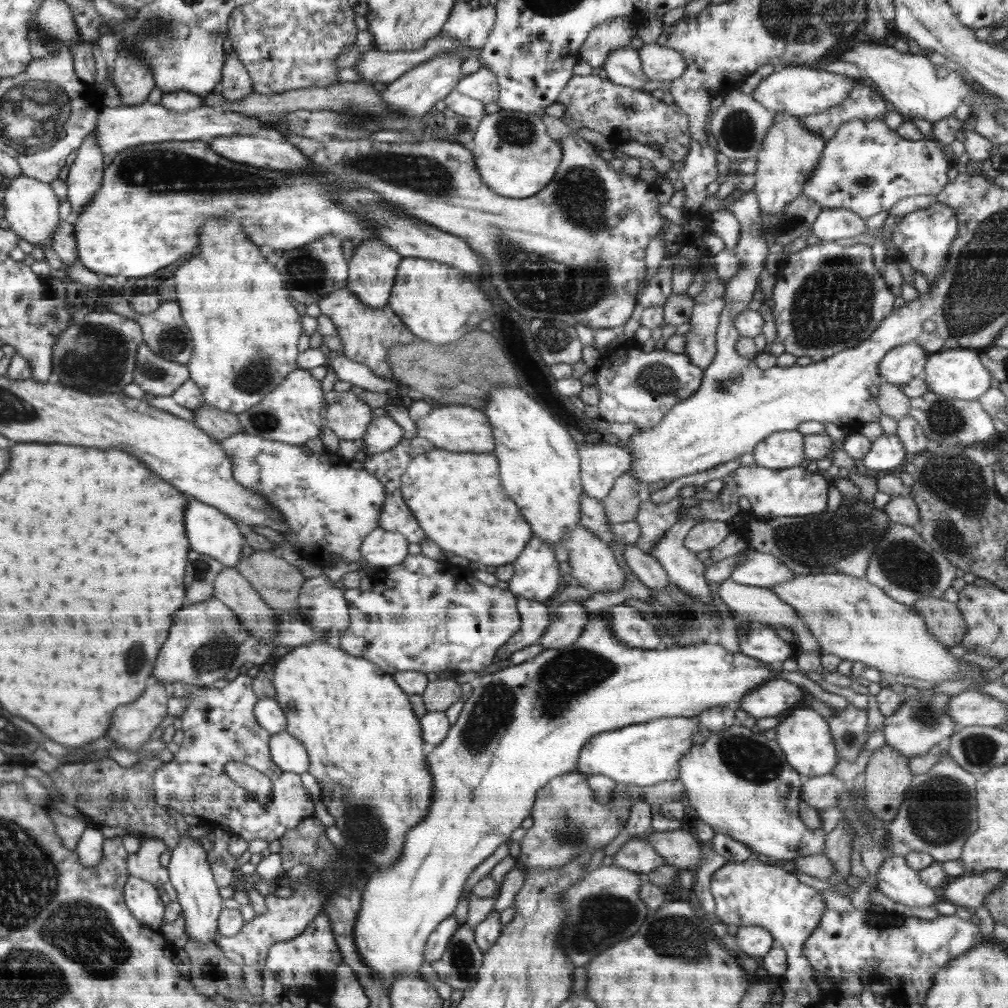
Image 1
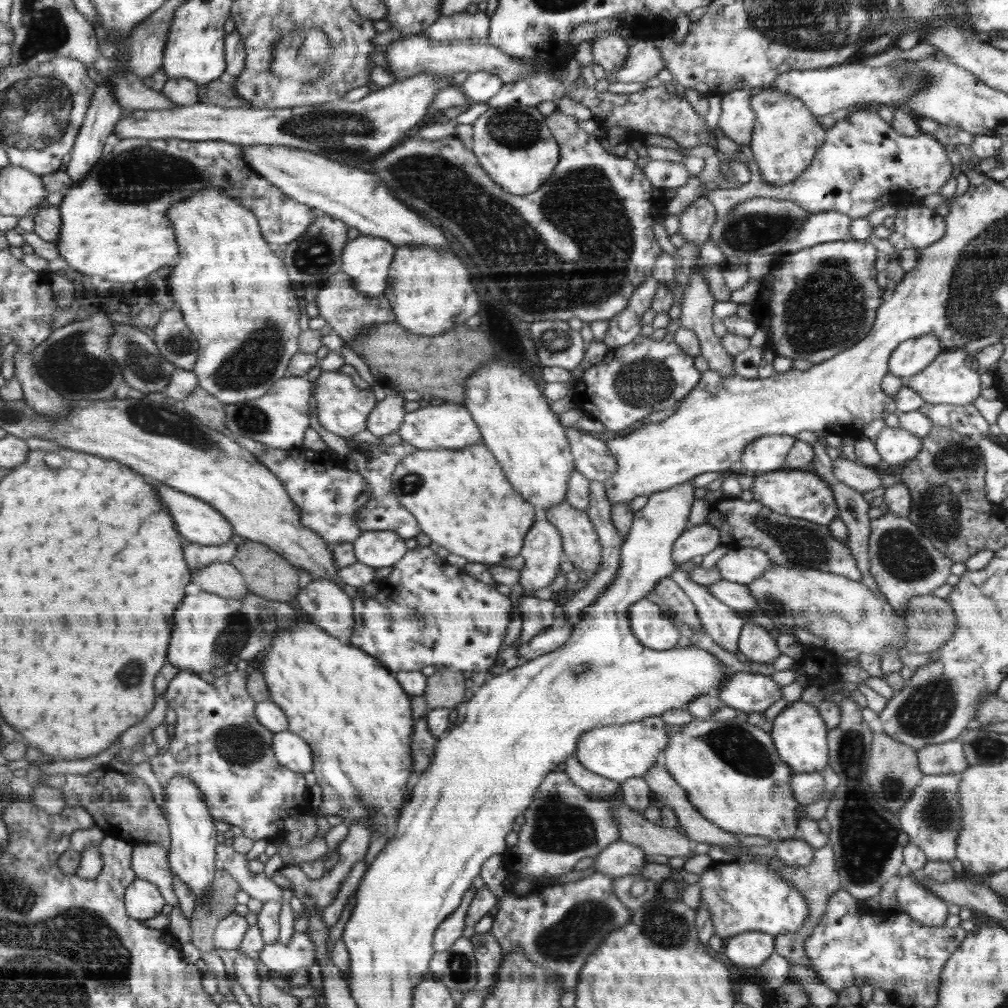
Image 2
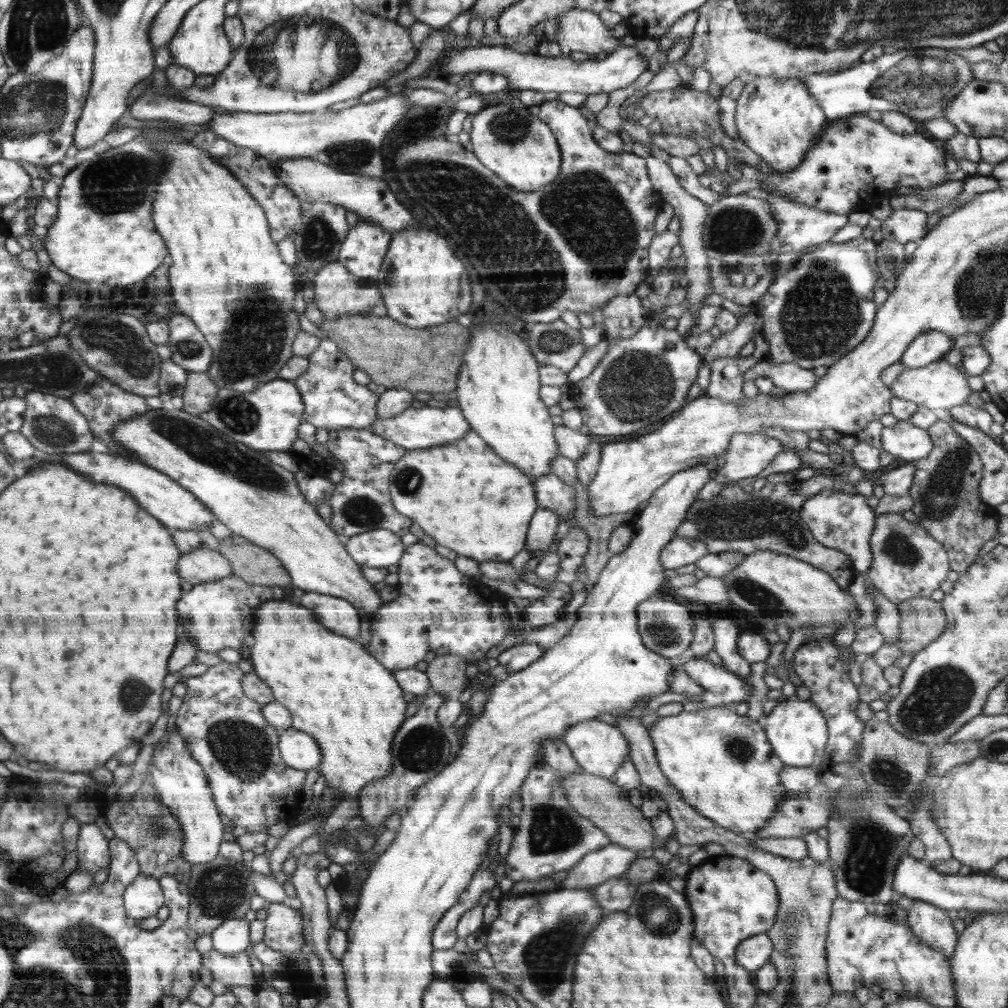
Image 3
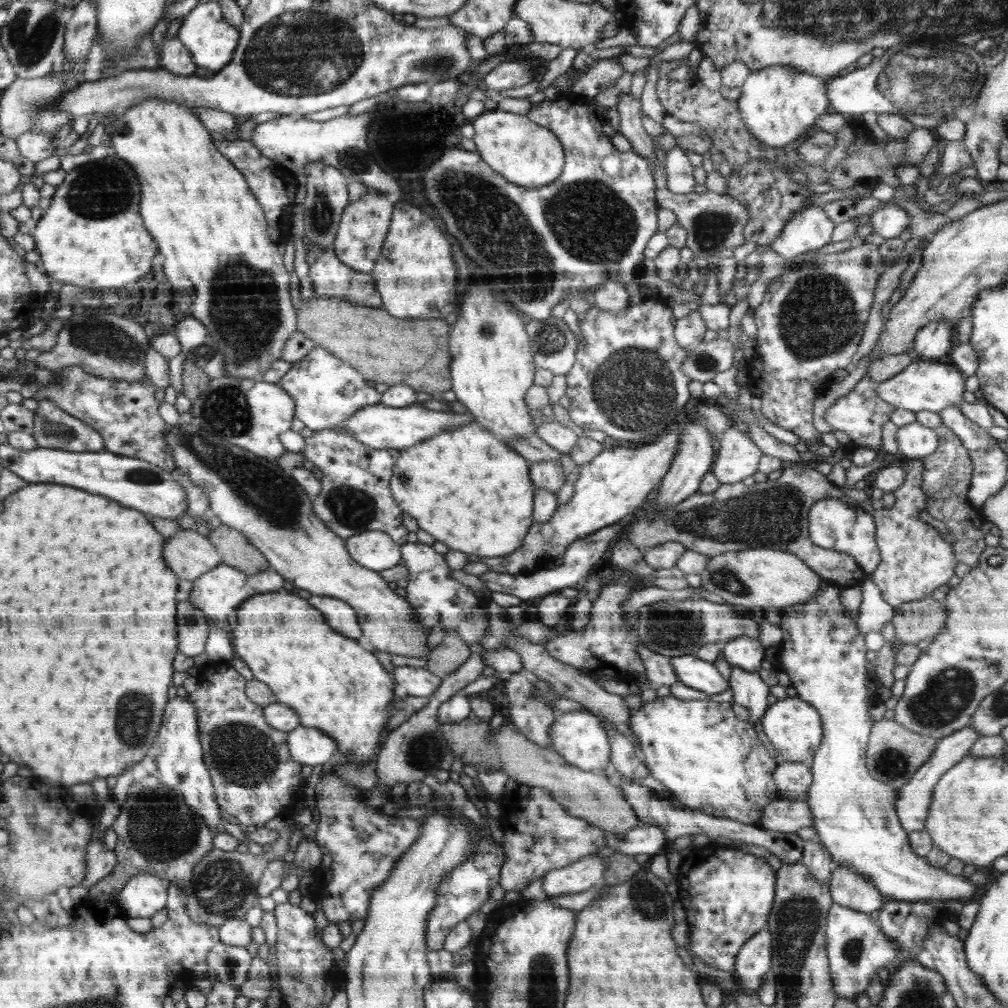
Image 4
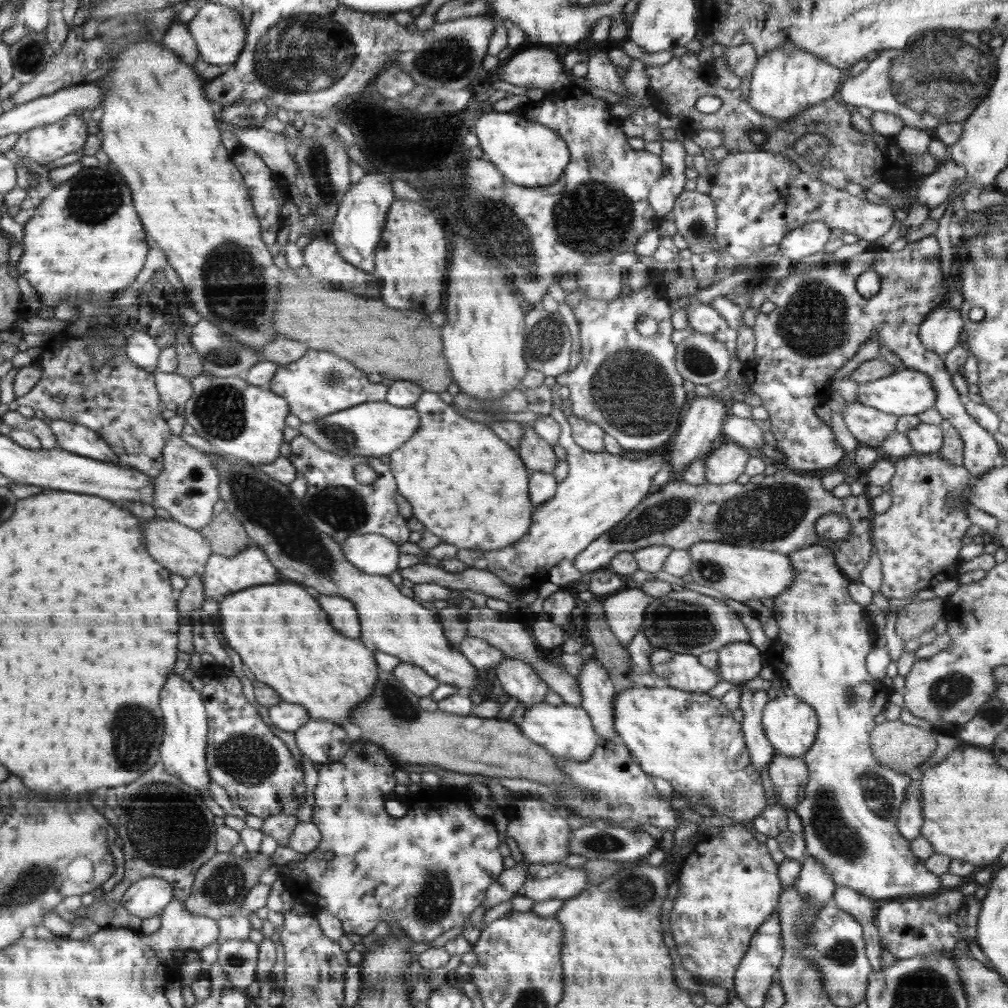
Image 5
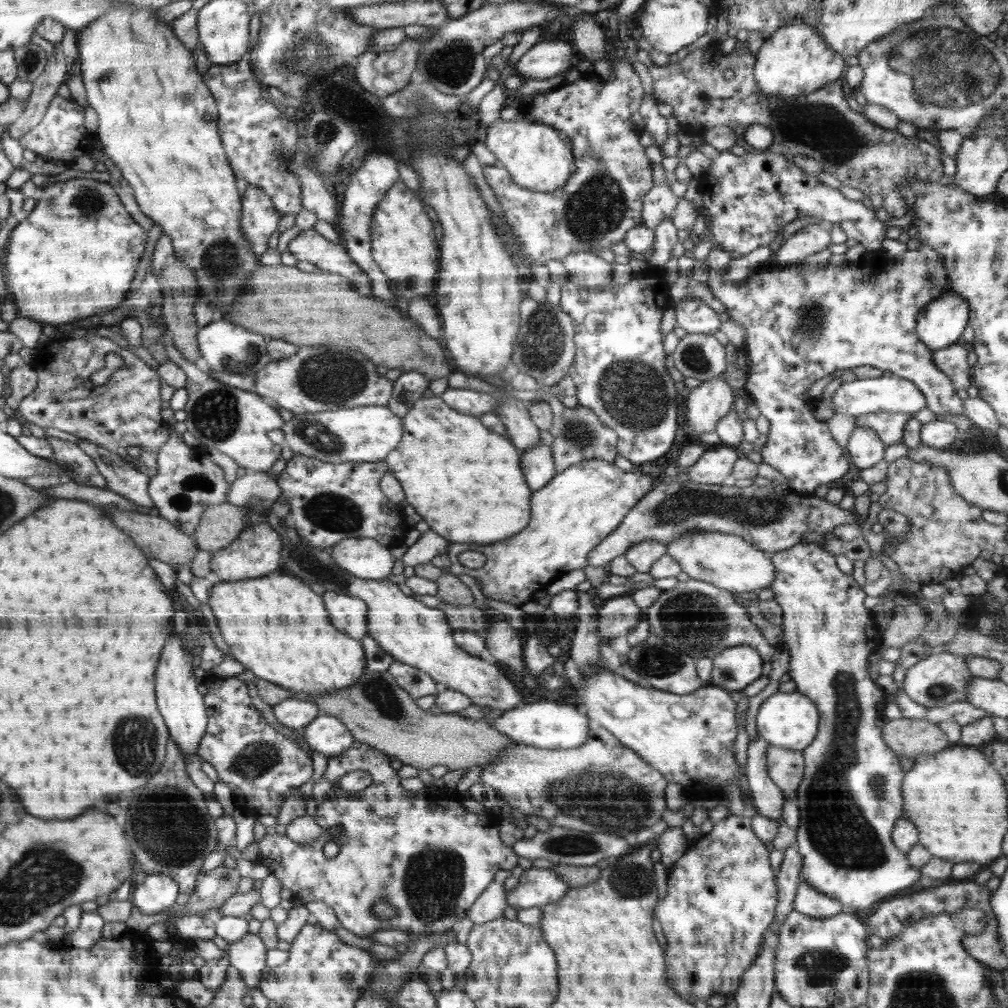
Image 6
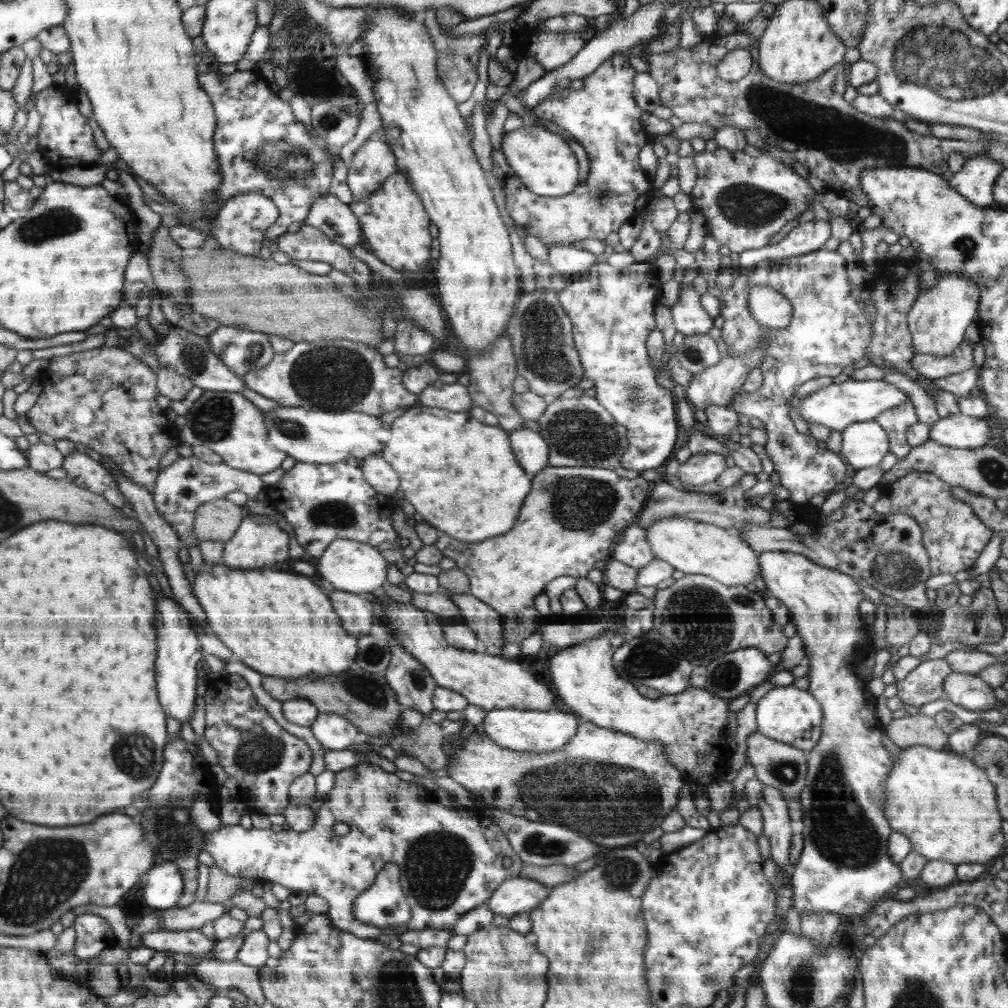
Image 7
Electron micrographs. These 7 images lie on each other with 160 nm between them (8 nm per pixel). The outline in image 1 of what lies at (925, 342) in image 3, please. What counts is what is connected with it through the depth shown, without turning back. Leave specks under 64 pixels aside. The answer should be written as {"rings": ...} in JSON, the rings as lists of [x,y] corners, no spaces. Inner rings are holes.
{"rings":[[[910,342],[892,348],[878,365],[881,380],[906,384],[923,373],[930,354],[918,343]]]}

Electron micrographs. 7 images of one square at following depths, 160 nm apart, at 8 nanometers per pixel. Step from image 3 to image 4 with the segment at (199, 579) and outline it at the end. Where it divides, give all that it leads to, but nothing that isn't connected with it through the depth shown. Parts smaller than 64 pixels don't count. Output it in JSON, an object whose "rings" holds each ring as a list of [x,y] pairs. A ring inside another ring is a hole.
{"rings":[[[183,530],[176,536],[166,538],[164,558],[182,580],[194,581],[209,570],[223,563],[216,547],[206,536],[194,531]]]}

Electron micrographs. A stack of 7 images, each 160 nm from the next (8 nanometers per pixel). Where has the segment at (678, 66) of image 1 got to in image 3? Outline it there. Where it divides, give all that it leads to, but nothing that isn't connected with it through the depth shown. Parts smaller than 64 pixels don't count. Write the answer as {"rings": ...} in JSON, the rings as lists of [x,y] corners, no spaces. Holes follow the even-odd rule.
{"rings":[[[467,44],[446,49],[436,64],[430,68],[432,75],[448,77],[455,74],[465,75],[470,72],[496,72],[508,79],[509,89],[545,92],[583,92],[589,95],[610,93],[618,88],[626,88],[648,69],[636,47],[622,46],[608,54],[606,58],[596,60],[590,57],[587,61],[576,62],[569,56],[546,57],[534,52],[520,53],[504,44],[471,47]]]}

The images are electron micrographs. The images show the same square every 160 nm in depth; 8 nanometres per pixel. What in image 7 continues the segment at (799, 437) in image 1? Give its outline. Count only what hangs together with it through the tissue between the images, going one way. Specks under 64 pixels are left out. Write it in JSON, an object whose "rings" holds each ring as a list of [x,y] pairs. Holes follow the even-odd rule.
{"rings":[[[720,453],[692,455],[678,467],[677,477],[686,484],[706,484],[717,480],[727,467]]]}

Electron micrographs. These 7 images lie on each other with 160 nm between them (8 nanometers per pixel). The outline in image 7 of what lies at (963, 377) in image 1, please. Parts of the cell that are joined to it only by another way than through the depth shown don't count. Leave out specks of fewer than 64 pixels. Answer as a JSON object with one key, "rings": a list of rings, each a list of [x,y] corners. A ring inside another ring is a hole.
{"rings":[[[849,378],[840,384],[832,383],[811,393],[800,403],[790,402],[790,414],[800,414],[807,424],[823,425],[831,431],[844,431],[850,424],[875,420],[888,408],[894,408],[909,400],[908,395],[897,386],[882,380],[854,380]]]}

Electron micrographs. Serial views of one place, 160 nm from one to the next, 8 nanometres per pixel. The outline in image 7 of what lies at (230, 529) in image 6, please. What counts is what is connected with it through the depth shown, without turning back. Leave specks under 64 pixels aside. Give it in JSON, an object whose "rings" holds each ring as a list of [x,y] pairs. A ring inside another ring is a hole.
{"rings":[[[225,497],[199,506],[195,512],[194,530],[200,541],[228,542],[244,522],[242,506]]]}

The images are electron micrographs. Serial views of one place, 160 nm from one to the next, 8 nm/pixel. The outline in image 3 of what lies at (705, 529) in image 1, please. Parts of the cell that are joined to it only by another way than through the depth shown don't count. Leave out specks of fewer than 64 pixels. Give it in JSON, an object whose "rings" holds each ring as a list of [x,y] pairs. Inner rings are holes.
{"rings":[[[674,537],[660,553],[660,564],[664,569],[678,569],[708,555],[708,545],[690,537]]]}

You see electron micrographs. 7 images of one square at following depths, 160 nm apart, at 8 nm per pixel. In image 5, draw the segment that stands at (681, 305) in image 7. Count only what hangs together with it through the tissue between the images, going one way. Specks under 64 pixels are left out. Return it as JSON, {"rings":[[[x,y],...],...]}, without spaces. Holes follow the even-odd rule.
{"rings":[[[690,298],[690,305],[686,308],[688,326],[693,331],[714,336],[716,332],[726,331],[729,327],[718,310],[710,305],[702,304],[696,298]]]}

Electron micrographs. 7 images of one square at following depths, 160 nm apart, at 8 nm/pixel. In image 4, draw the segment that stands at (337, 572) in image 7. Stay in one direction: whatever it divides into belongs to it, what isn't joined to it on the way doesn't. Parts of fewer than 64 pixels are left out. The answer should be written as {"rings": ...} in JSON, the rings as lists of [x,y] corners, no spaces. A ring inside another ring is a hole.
{"rings":[[[366,531],[345,539],[349,556],[364,568],[378,573],[400,562],[400,546],[382,531]]]}

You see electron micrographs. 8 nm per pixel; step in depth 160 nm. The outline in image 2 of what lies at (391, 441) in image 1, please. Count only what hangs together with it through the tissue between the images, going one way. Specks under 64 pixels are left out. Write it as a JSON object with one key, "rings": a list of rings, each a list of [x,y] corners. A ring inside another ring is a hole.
{"rings":[[[388,393],[374,408],[368,422],[368,432],[374,436],[386,436],[394,434],[401,427],[406,414],[405,399],[402,395]]]}

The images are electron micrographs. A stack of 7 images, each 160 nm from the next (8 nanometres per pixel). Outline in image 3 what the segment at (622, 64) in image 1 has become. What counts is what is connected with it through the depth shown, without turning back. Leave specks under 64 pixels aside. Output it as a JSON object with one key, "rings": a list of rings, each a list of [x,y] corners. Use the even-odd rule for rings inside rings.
{"rings":[[[573,8],[555,19],[560,26],[556,42],[562,56],[566,57],[571,52],[587,52],[596,56],[600,52],[609,54],[615,51],[618,39],[595,12]]]}

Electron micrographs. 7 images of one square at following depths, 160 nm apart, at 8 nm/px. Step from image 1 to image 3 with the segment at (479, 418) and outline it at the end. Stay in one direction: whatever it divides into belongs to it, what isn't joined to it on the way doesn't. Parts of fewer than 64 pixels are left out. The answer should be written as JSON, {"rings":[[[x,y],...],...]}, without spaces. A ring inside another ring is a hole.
{"rings":[[[428,404],[424,408],[409,407],[394,418],[374,420],[370,430],[377,433],[378,436],[385,437],[386,440],[391,440],[394,444],[402,445],[402,448],[411,451],[460,440],[471,428],[460,408],[451,408],[443,404]]]}

